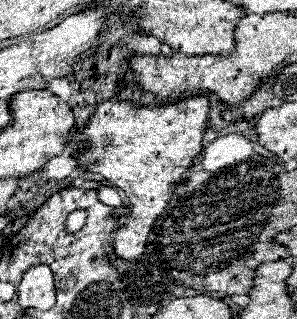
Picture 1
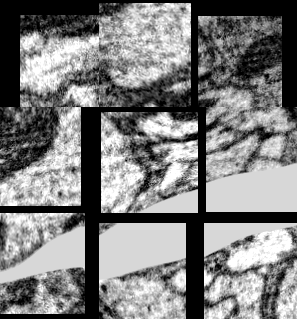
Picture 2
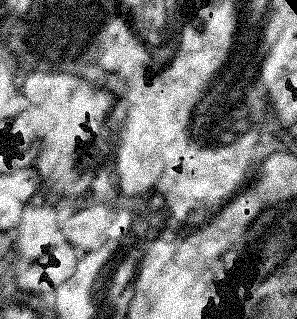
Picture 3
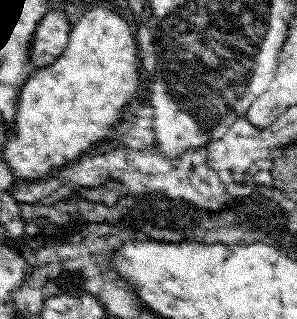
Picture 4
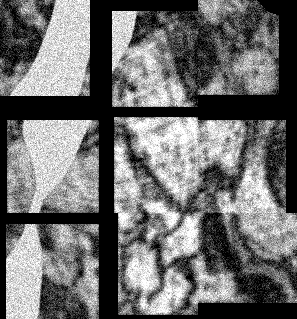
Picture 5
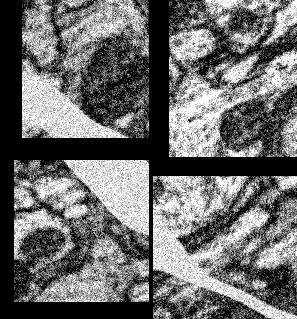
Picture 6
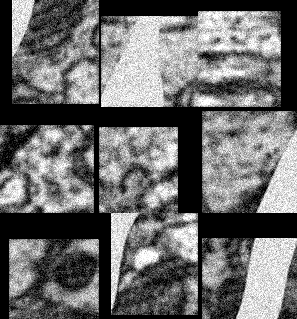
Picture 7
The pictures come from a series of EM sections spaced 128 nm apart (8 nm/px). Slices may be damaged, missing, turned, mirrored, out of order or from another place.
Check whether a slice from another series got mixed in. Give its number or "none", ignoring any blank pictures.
4

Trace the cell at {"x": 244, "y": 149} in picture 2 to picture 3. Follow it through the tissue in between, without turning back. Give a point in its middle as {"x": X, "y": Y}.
{"x": 34, "y": 236}

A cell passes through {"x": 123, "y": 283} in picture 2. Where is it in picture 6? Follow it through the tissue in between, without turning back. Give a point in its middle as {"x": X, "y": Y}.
{"x": 87, "y": 55}

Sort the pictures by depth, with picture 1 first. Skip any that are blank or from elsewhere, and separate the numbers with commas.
1, 7, 6, 3, 5, 2

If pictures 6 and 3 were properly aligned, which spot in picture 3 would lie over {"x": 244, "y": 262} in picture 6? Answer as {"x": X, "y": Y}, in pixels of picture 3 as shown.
{"x": 279, "y": 196}

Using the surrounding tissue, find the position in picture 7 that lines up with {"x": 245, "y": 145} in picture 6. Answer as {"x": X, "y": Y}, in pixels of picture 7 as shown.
{"x": 74, "y": 251}

